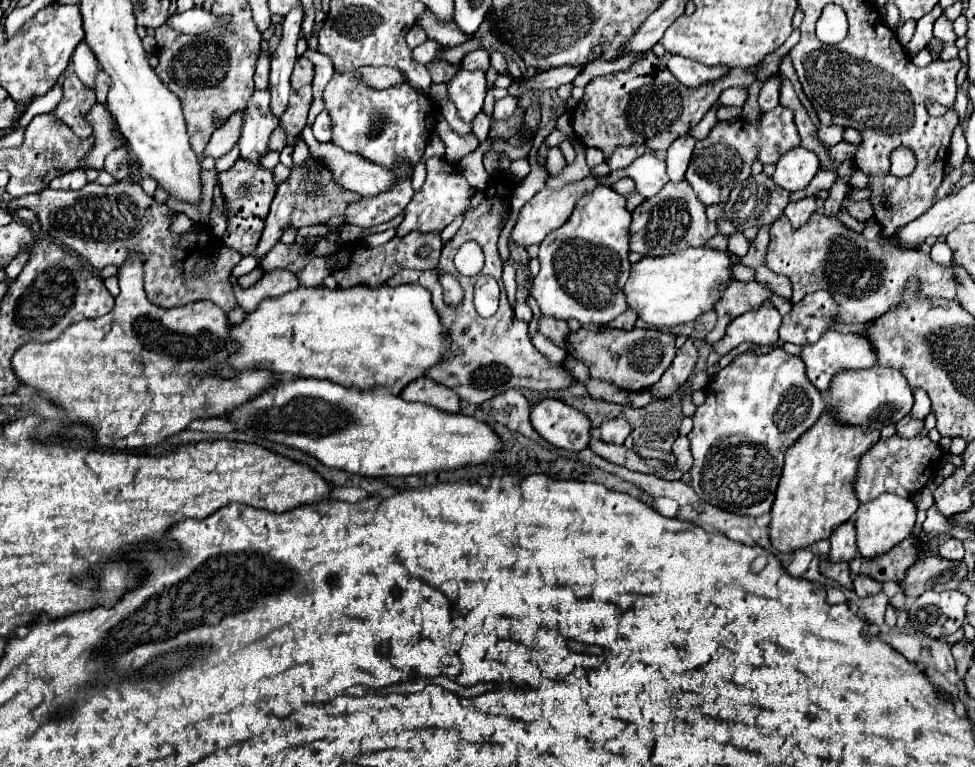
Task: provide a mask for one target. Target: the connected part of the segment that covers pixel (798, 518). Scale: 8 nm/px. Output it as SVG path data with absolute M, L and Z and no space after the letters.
M823 413L815 427L791 447L771 507L769 537L777 551L793 553L797 549L807 549L819 539L829 539L841 523L851 519L859 507L853 491L859 457L863 457L877 439L877 435L861 427L841 427L831 413Z

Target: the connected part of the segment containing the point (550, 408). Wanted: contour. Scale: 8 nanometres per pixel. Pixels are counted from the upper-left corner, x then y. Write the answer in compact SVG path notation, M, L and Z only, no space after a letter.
M545 399L533 405L531 423L545 441L559 449L583 451L591 439L589 417L557 399Z

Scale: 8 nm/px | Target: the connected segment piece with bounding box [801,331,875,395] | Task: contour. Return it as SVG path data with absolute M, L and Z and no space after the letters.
M827 331L817 343L809 343L801 347L801 359L805 361L807 367L807 377L811 383L819 389L821 395L827 395L827 387L831 377L841 371L841 369L867 369L875 365L875 351L871 351L871 343L865 343L867 339L861 339L857 333L837 333L837 331Z

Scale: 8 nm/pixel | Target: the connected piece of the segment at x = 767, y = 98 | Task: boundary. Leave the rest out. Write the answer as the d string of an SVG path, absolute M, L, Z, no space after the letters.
M775 75L763 83L763 89L759 93L759 107L765 113L777 105L779 105L779 77Z

